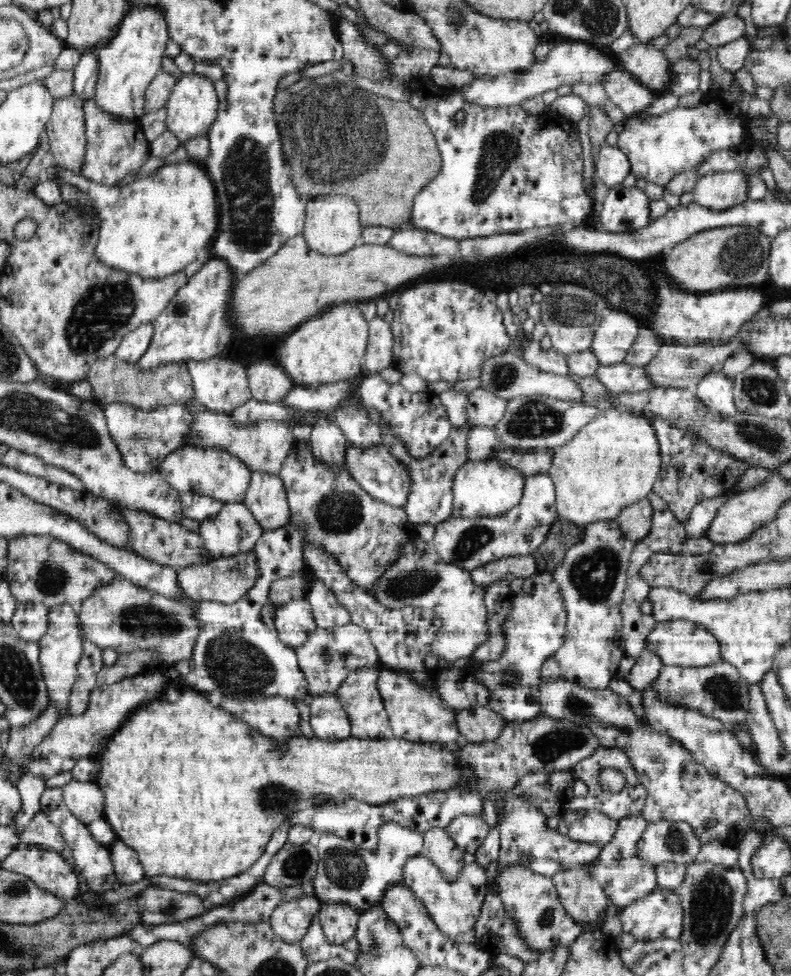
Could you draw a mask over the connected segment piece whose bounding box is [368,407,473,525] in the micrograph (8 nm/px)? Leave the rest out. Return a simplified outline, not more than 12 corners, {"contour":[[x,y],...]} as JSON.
{"contour":[[380,414],[382,443],[407,468],[404,506],[412,524],[437,525],[452,514],[453,482],[468,459],[465,425],[414,460]]}

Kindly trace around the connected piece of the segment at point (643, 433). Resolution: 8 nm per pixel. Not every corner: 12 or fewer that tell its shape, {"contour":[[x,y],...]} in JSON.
{"contour":[[601,409],[552,450],[558,518],[616,520],[653,492],[646,416]]}

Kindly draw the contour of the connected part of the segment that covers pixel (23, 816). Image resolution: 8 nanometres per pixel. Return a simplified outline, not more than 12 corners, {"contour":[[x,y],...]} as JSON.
{"contour":[[29,772],[14,785],[21,807],[13,818],[20,835],[41,811],[40,800],[47,788],[44,778]]}

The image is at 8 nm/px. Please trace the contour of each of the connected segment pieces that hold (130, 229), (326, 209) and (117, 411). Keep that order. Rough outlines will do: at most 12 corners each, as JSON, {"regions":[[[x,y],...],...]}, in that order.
{"regions":[[[196,162],[84,182],[108,268],[170,276],[219,231]],[[318,196],[306,204],[301,234],[326,256],[361,241],[351,196]],[[102,404],[133,472],[157,471],[185,446],[192,413]]]}

